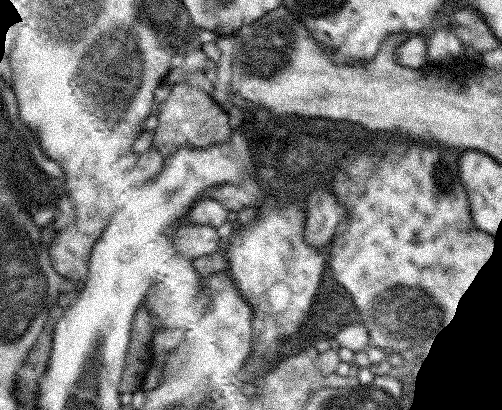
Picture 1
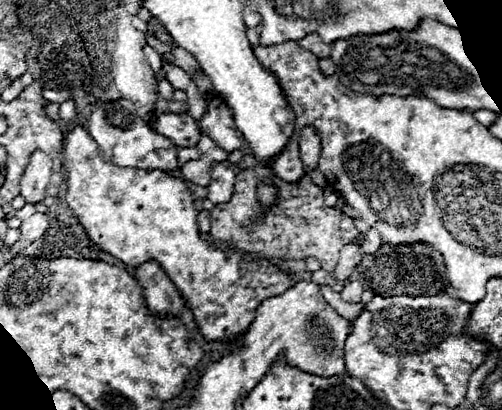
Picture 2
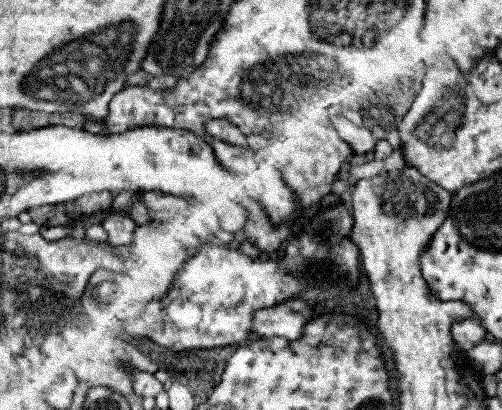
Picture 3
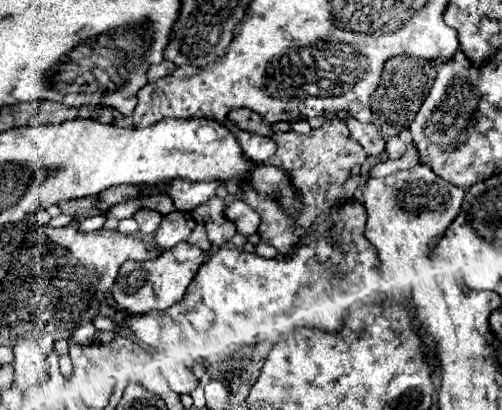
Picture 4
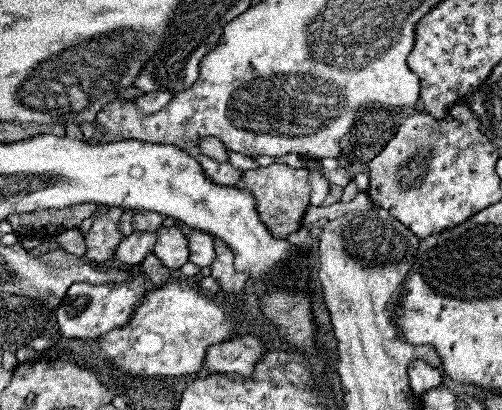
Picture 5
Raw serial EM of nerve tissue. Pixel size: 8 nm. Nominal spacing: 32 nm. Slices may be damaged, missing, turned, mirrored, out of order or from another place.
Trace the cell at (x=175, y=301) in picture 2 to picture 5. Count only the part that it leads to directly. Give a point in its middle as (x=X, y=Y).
(x=233, y=357)

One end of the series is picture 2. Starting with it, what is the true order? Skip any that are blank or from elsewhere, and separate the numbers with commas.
2, 4, 3, 1, 5

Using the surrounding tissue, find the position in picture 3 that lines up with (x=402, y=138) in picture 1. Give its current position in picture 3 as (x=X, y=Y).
(x=383, y=359)

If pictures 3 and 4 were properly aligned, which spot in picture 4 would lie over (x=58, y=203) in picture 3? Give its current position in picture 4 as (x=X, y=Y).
(x=87, y=195)

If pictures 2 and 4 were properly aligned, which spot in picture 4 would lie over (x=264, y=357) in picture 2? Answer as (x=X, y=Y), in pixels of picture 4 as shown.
(x=415, y=258)

